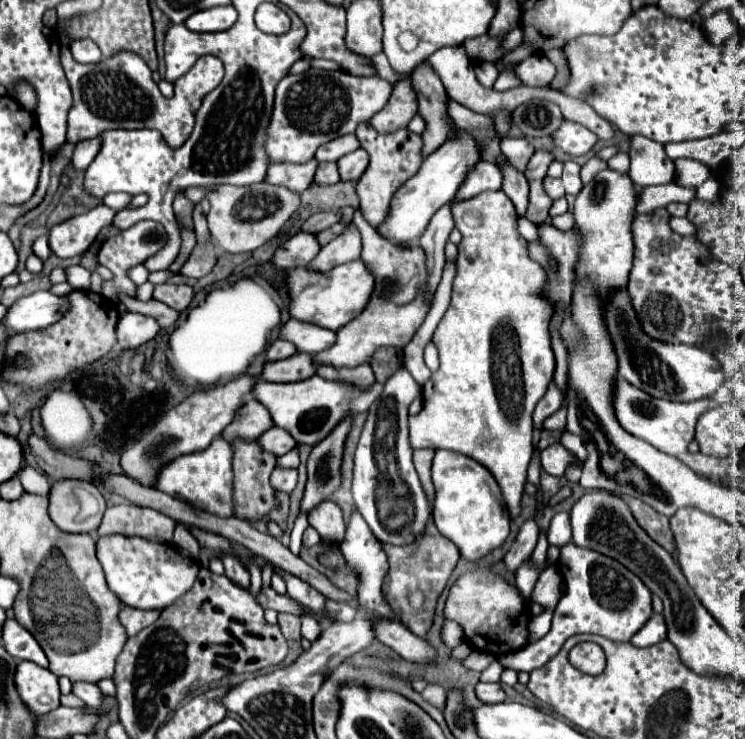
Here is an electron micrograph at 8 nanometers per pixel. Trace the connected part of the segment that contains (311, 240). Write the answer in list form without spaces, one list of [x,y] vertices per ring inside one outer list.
[[[297,233],[275,251],[273,263],[275,263],[275,267],[283,267],[283,269],[305,267],[317,253],[319,253],[319,243],[317,243],[315,235]]]

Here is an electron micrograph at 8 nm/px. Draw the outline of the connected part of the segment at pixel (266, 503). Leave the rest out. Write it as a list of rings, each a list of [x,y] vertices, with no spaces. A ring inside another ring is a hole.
[[[235,441],[233,445],[233,473],[235,473],[233,501],[235,501],[237,517],[253,521],[259,517],[267,517],[267,513],[275,507],[275,491],[269,485],[269,475],[273,467],[275,467],[275,457],[265,453],[255,441],[253,443]]]

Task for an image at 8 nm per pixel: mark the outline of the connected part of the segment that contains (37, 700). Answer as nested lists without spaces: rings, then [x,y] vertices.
[[[21,661],[17,665],[15,687],[21,701],[25,701],[35,717],[41,717],[61,705],[57,675],[53,675],[49,669],[33,665],[31,661]]]

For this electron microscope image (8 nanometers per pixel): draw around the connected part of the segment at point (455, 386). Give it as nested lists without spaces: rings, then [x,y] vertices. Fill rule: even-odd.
[[[501,189],[485,191],[469,201],[455,203],[453,217],[455,227],[463,235],[457,255],[457,277],[453,281],[451,305],[431,339],[437,345],[441,365],[431,375],[431,385],[427,383],[423,389],[423,409],[415,417],[409,417],[409,443],[411,449],[451,449],[479,461],[497,479],[509,517],[517,519],[521,515],[521,495],[533,455],[531,415],[539,399],[547,393],[555,371],[549,335],[553,307],[541,297],[545,271],[539,263],[529,259],[527,241],[517,233],[513,203]]]

